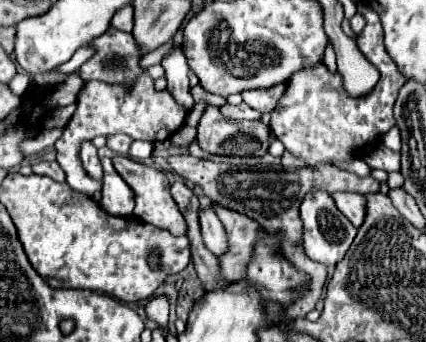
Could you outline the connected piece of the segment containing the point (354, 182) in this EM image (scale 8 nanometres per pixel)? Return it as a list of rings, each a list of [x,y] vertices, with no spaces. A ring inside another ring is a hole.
[[[171,155],[171,157],[167,157],[167,163],[171,165],[171,171],[181,175],[183,179],[201,185],[205,195],[213,203],[219,203],[219,205],[235,209],[243,215],[249,215],[251,219],[259,221],[263,225],[263,229],[267,229],[267,233],[279,233],[283,237],[281,249],[283,249],[283,255],[287,257],[287,261],[291,261],[299,271],[311,275],[311,285],[307,289],[307,297],[301,297],[299,301],[295,301],[295,305],[287,307],[287,315],[293,319],[303,319],[311,309],[315,309],[315,303],[321,297],[321,289],[323,289],[325,279],[327,279],[327,267],[311,261],[303,253],[303,247],[301,247],[303,231],[301,231],[301,219],[299,219],[297,209],[299,209],[305,193],[311,191],[313,187],[321,187],[321,189],[327,189],[329,193],[349,191],[349,193],[367,195],[367,193],[377,193],[379,185],[381,185],[373,177],[357,177],[349,171],[335,167],[335,165],[319,165],[317,169],[309,169],[309,167],[305,167],[305,169],[283,169],[283,167],[261,165],[255,171],[249,169],[243,173],[231,173],[229,163],[213,163],[213,161],[197,159],[191,155]]]

